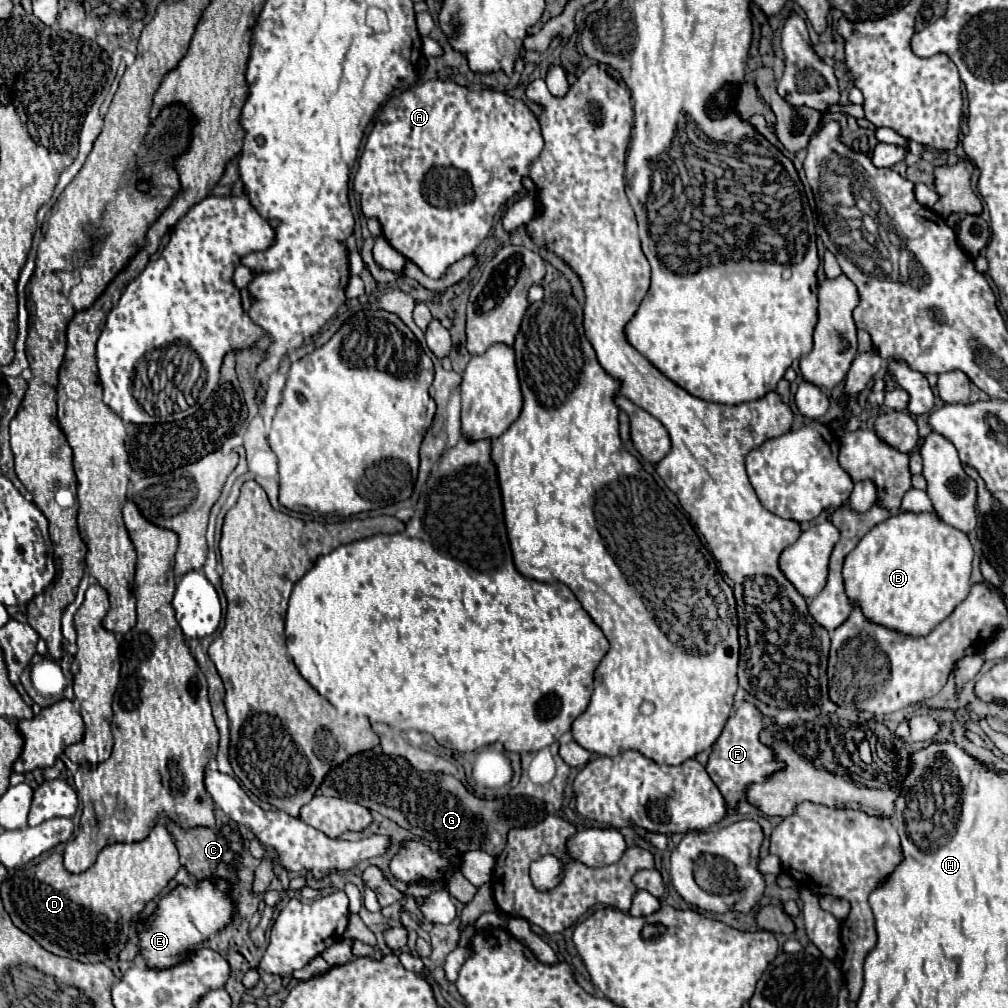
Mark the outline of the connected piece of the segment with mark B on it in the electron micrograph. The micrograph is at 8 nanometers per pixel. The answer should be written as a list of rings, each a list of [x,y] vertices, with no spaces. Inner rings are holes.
[[[935,509],[925,513],[903,511],[877,523],[849,553],[843,567],[845,589],[853,605],[859,605],[869,621],[913,637],[921,637],[945,617],[949,617],[951,611],[969,595],[971,561],[973,549],[967,535],[959,529],[953,529],[951,525],[945,525],[945,521],[937,517]]]

